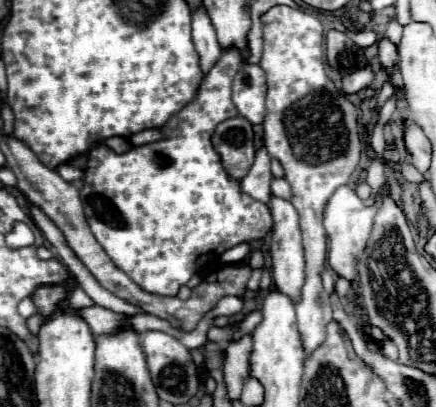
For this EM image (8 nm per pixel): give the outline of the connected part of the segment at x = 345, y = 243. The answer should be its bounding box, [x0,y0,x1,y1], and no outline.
[323,185,381,281]

